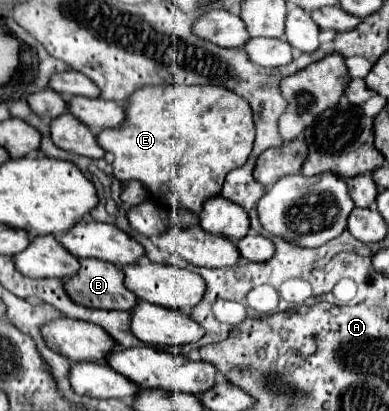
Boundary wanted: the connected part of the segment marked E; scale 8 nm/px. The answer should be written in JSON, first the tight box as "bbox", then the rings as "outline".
{"bbox":[97,85,255,213],"outline":[[[161,85],[161,87],[145,87],[133,93],[125,107],[127,123],[117,129],[103,129],[97,139],[101,147],[113,153],[113,177],[119,181],[141,181],[153,201],[167,201],[179,209],[191,209],[199,213],[203,203],[221,193],[225,175],[237,167],[241,167],[255,139],[253,115],[251,107],[245,99],[231,93],[225,87],[217,85]]]}

